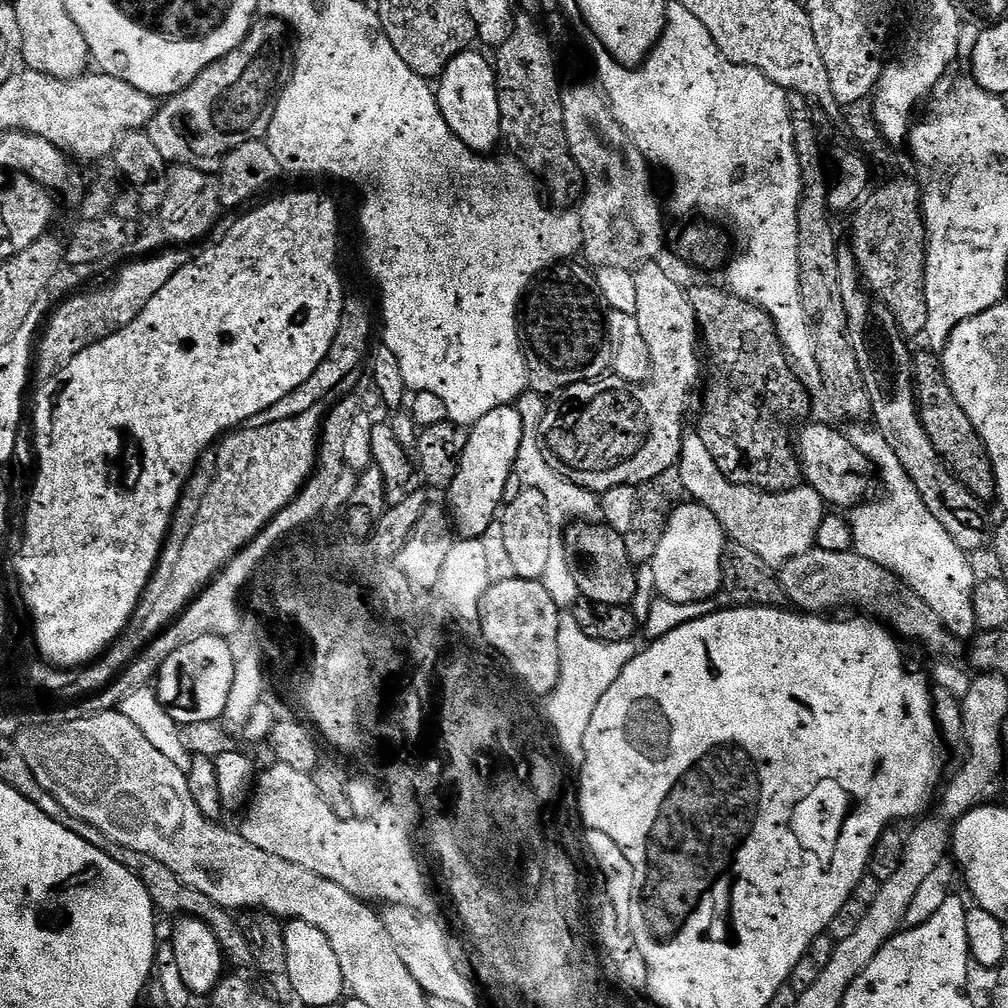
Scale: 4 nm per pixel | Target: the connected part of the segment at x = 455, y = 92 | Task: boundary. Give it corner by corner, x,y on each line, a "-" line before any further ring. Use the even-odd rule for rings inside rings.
462,51
452,59
450,66
446,66
446,70
438,77
434,91
442,118
446,118
446,126
450,126
454,135
472,152
488,154
502,140
496,69
489,57
487,60
482,53
472,51

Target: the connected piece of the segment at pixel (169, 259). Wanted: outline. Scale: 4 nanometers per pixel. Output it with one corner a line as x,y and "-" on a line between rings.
173,248
174,250
166,252
160,256
142,260
126,267
120,276
106,289
100,290
94,294
82,294
66,301
52,316
46,332
36,348
36,357
34,360
34,370
42,378
53,376
60,373
77,354
82,350
88,349
94,342
105,340
112,337
120,329
124,329
150,302
154,294
164,287
166,282
177,273
178,269
185,268
192,259
191,253
186,253
185,249

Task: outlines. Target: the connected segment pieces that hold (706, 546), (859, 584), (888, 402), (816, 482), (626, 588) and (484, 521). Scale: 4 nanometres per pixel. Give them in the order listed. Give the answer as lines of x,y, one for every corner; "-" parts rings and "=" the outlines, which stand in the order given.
695,502
681,503
672,512
662,542
650,562
652,580
661,597
670,602
702,602
711,600
722,588
722,554
726,543
724,527
706,510
706,506
=
814,546
806,554
798,554
779,565
778,575
782,590
788,596
788,604
805,614
836,614
839,613
836,612
839,608
856,608
852,610
859,610
883,622
901,641
921,644
926,651
933,652
936,656
952,652
958,647
956,637
946,631
938,614
934,614
934,610
930,610
930,606
926,606
926,602
922,602
918,594
905,588
893,572
887,572
882,566
870,562
870,558
862,558
855,550
838,554
835,550
822,550
=
851,247
836,249
842,306
846,306
846,322
850,346
854,346
854,358
858,358
858,370
870,394
871,419
875,427
890,442
890,450
898,454
898,462
910,474
926,510
946,526
946,534
958,542
962,551
975,554
990,540
990,524
984,517
985,501
980,500
958,478
948,471
944,457
934,450
924,427
920,422
920,410
916,406
916,385
912,383
913,349
908,349
909,341
901,332
894,314
882,303
874,302
860,278
860,271
=
808,422
803,425
804,428
800,432
800,440
798,436
798,455
800,458
800,470
803,479
806,481
807,487
813,488
820,497
823,498
825,505
834,507
836,510
844,510
840,508
855,509
857,506
865,503
866,495
864,491
868,488
868,479
873,479
874,469
872,463
863,456
863,454
851,444
847,435
843,431
839,432
836,428
831,428
828,424
812,424
=
576,522
567,532
566,544
572,555
572,573
576,575
581,597
606,606
631,605
631,600
636,596
638,568
630,554
626,554
624,533
616,532
603,522
=
511,404
490,410
469,429
466,448
462,454
454,482
446,490
446,511
453,531
459,539
481,539
489,526
497,523
501,511
503,490
514,474
518,446
522,442
524,423
520,411

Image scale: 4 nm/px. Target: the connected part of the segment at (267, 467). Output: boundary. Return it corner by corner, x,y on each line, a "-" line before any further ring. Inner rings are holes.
309,415
288,423
271,422
270,425
253,428
241,426
219,441
214,452
217,474
203,499
194,528
183,545
175,571
159,589
153,586
147,598
141,596
144,607
136,607
136,615
122,635
103,656
96,657
96,668
92,668
92,672
84,672
84,676
72,684
72,692
92,694
106,687
297,496
305,480
312,474
321,432
322,426
317,424
316,417

